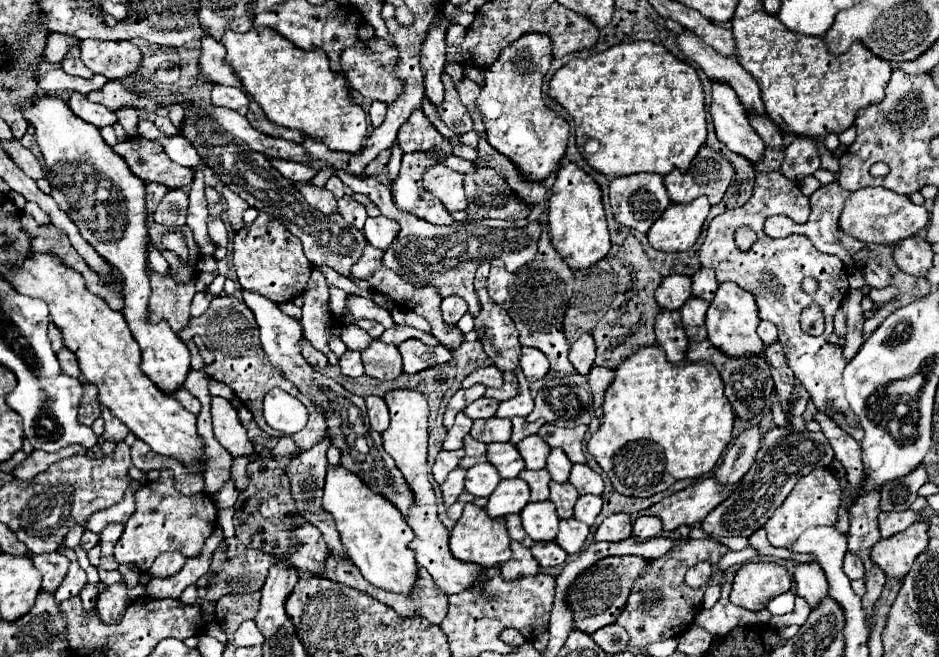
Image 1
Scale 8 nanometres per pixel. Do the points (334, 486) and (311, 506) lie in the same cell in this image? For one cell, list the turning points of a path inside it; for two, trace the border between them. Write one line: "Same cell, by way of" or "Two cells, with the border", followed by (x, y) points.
Two cells, with the border (329, 466), (325, 478), (322, 505), (335, 519), (338, 535), (340, 535), (341, 542), (346, 548), (346, 557)

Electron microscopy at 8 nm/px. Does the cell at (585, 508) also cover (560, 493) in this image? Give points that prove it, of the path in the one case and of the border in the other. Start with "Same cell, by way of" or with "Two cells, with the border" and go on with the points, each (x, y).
Two cells, with the border (573, 517), (574, 507), (580, 495)

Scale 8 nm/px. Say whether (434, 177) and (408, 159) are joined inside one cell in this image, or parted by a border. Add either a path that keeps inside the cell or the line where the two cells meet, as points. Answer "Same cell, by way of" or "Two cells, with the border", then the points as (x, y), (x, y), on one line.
Two cells, with the border (437, 162), (424, 173), (423, 184), (426, 189), (429, 189), (429, 192), (433, 193), (433, 196), (441, 200), (445, 208), (451, 213)

